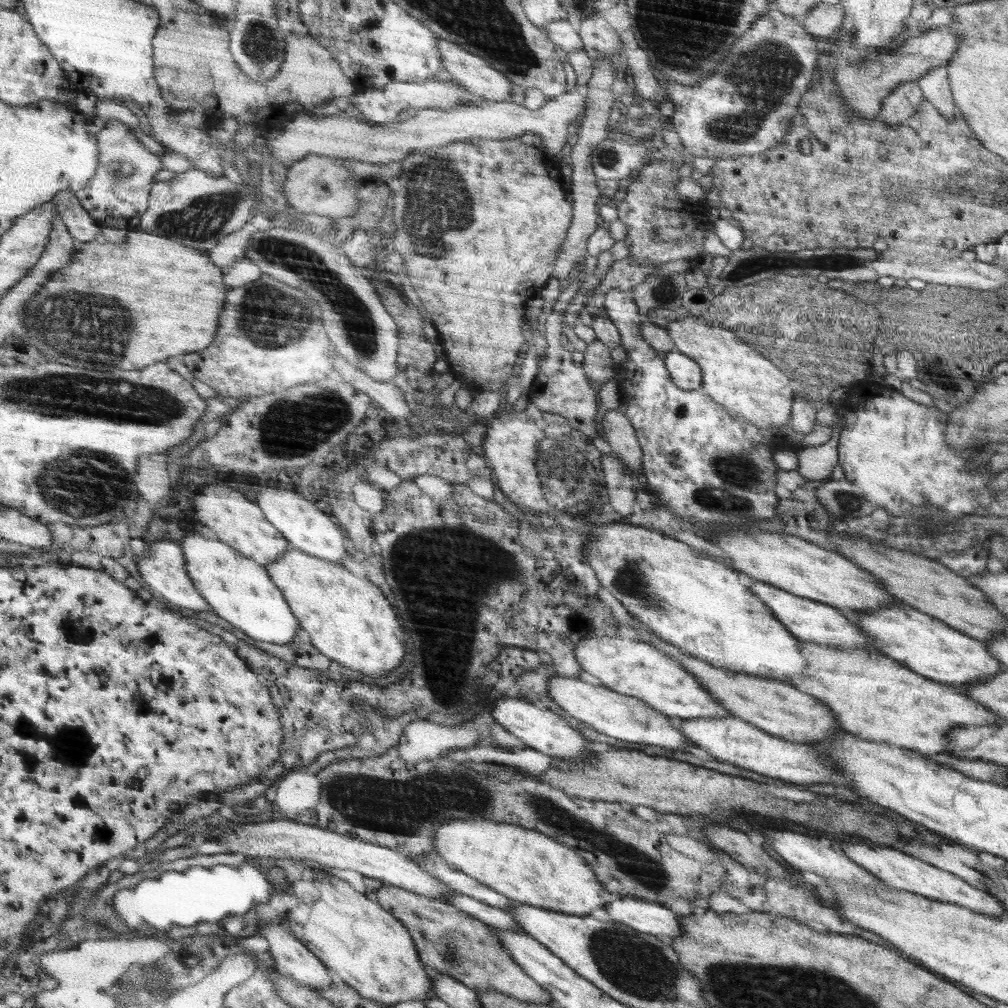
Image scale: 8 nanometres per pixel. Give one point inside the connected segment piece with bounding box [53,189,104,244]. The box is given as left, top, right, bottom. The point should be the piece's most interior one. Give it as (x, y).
(83, 226)

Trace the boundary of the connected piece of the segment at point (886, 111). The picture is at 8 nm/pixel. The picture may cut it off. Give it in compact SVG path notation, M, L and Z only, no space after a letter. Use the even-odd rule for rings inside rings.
M917 81L900 83L882 99L877 120L888 127L901 125L915 114L923 100L923 92Z

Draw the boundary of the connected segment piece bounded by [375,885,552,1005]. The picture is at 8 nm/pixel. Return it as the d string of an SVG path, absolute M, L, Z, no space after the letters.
M394 885L382 886L380 890L376 890L375 894L380 906L384 906L384 910L392 910L392 914L396 914L396 918L400 918L399 921L404 922L403 925L408 926L408 930L412 930L411 938L415 942L416 951L419 952L425 964L437 970L439 974L447 975L457 982L465 984L468 988L482 992L482 994L484 992L498 992L498 994L510 996L510 998L515 998L516 1001L525 1004L550 1005L552 1003L552 997L550 997L548 990L540 987L528 974L525 974L517 962L510 957L501 943L501 939L496 935L494 927L469 915L466 911L456 909L448 902L428 898Z

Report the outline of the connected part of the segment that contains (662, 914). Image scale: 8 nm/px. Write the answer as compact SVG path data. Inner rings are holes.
M622 898L606 908L612 921L626 924L642 933L652 933L669 941L682 937L680 916L662 904L638 898Z

